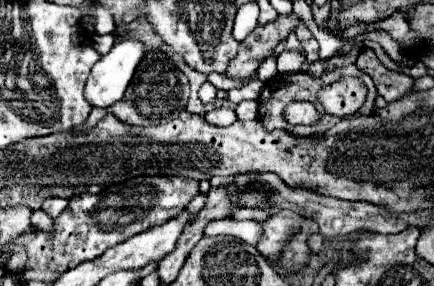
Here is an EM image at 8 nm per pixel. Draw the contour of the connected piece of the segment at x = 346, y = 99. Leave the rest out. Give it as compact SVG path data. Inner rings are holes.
M341 78L329 88L319 92L319 102L323 108L339 118L355 114L367 96L367 88L359 78Z

